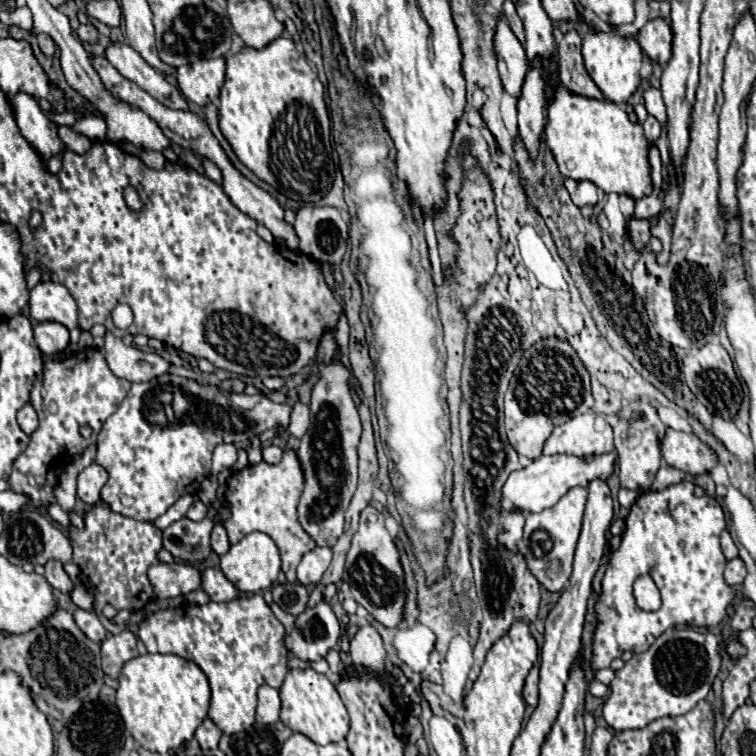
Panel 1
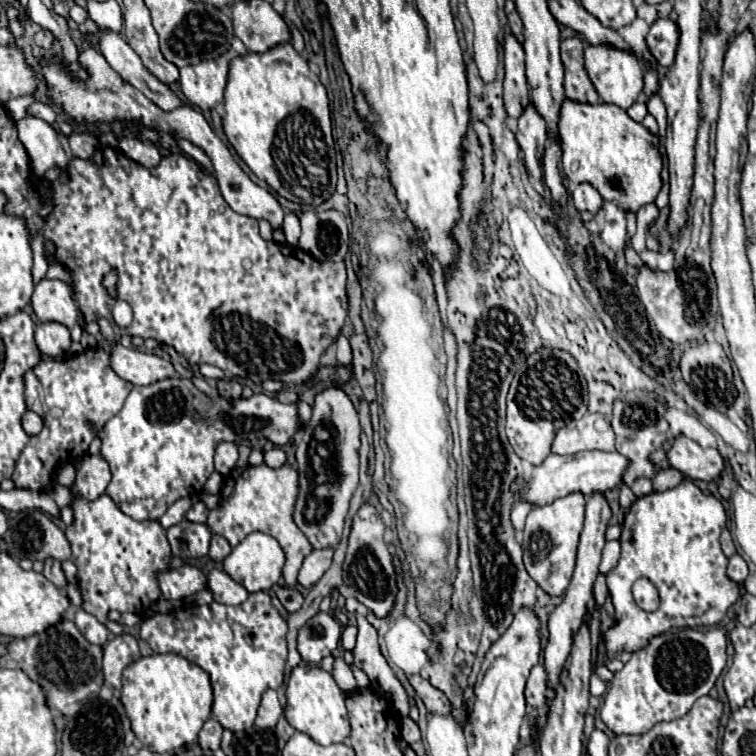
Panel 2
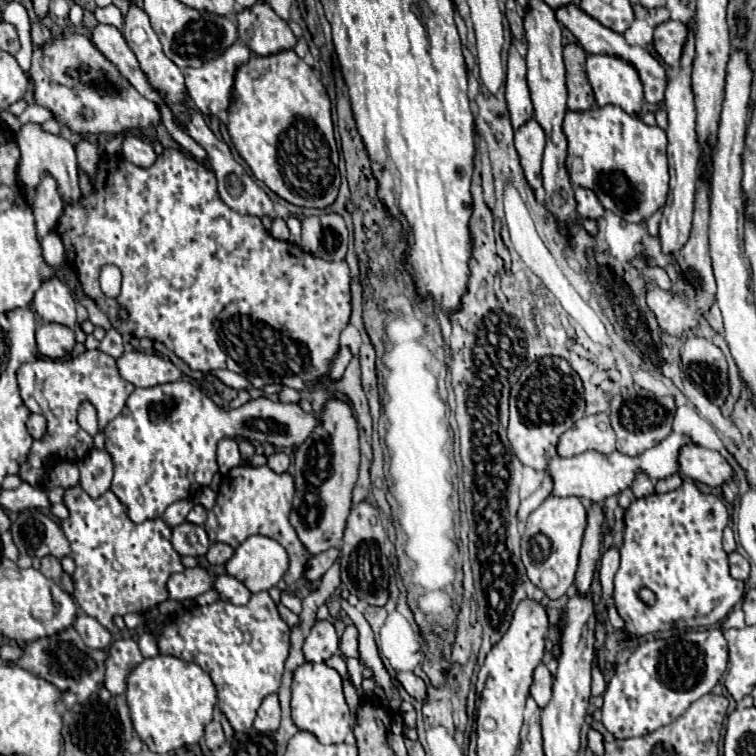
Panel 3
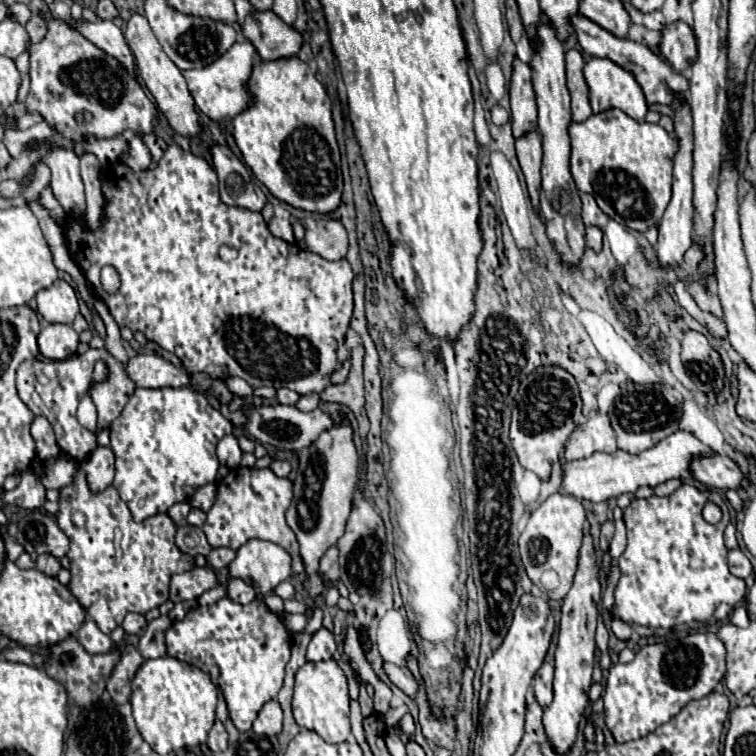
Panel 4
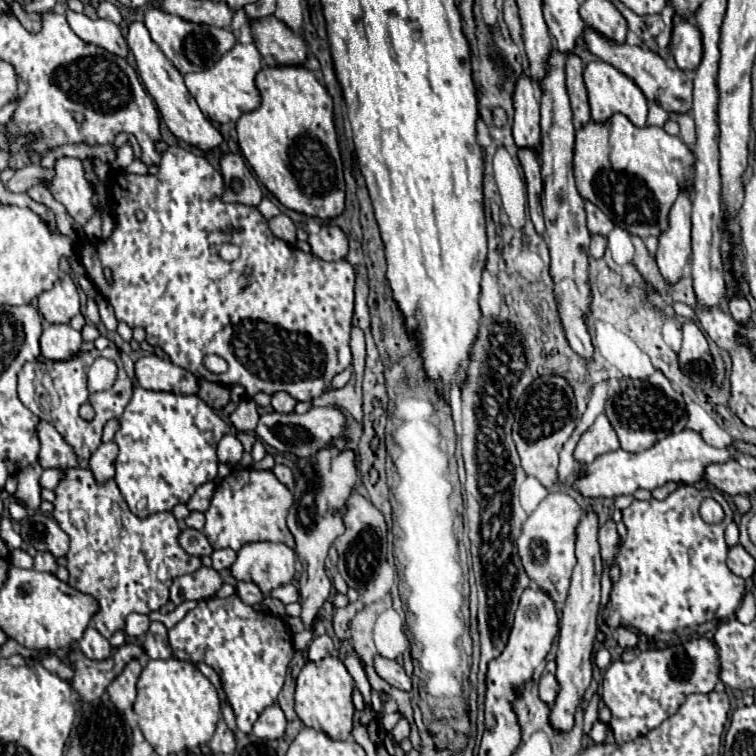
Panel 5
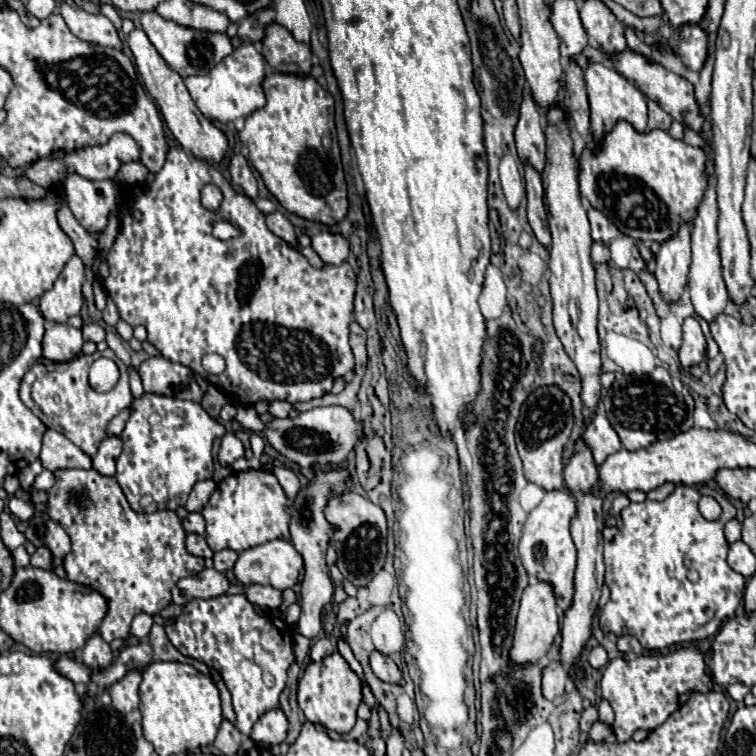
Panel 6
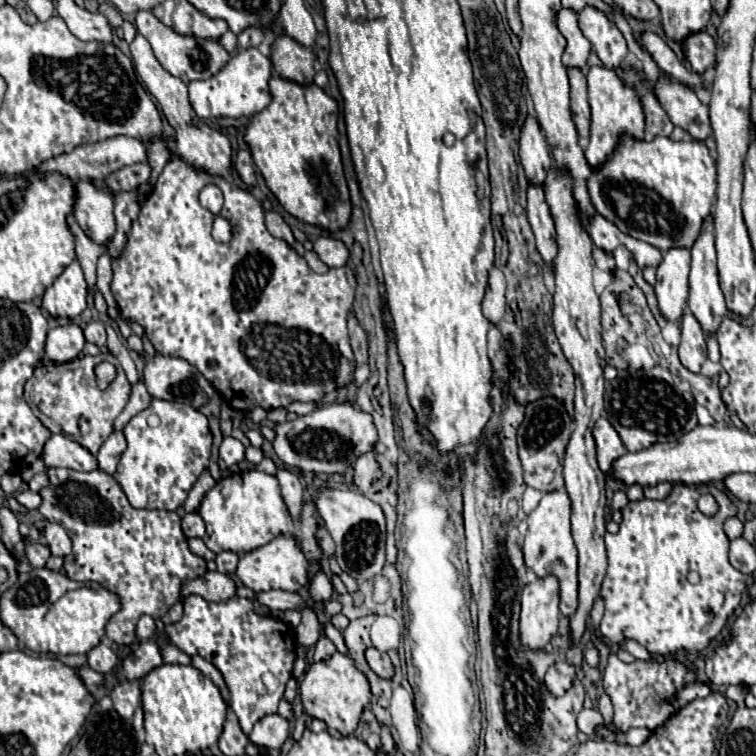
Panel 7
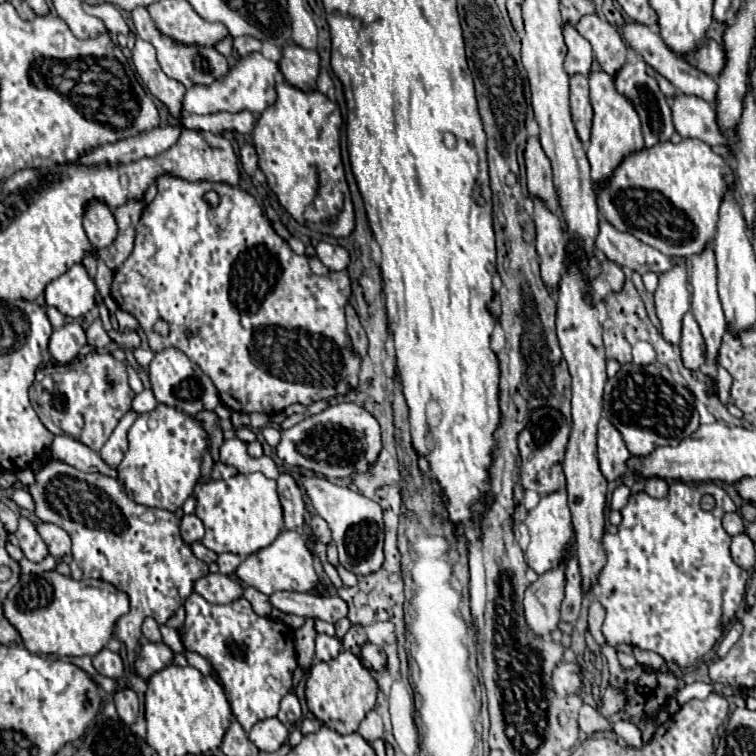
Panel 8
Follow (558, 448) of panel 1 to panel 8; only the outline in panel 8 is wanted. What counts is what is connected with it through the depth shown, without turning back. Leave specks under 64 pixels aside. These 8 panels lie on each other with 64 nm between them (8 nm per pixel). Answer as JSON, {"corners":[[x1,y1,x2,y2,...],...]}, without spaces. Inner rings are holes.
{"corners":[[602,418,598,422,598,460,600,470,608,482,622,478,628,472,628,460,632,454,628,452,622,434,610,424,610,420]]}

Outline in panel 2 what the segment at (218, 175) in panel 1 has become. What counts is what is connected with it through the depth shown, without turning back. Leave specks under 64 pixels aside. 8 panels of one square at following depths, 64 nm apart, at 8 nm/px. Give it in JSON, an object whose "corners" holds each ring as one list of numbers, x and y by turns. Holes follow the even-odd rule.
{"corners":[[177,139,177,144,181,150,187,153,191,158,195,159,197,163,203,167,208,173,212,171,212,163,205,152,185,139]]}

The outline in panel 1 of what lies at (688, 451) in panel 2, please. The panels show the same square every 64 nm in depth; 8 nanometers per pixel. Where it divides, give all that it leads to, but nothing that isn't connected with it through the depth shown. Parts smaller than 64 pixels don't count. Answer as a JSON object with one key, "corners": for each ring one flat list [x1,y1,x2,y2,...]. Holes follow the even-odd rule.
{"corners":[[672,428,666,430,662,440,662,456,670,466,692,476,708,474,714,466,718,466,718,456,708,444,694,434,684,434]]}

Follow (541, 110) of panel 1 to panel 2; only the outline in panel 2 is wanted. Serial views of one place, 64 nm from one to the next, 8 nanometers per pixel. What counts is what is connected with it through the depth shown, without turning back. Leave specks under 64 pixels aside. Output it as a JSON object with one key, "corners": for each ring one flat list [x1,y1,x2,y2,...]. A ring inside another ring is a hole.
{"corners":[[528,106,524,114,518,118,516,140,524,152,524,164,530,178,536,186,542,186,542,154,546,146,546,124,538,116,534,106]]}

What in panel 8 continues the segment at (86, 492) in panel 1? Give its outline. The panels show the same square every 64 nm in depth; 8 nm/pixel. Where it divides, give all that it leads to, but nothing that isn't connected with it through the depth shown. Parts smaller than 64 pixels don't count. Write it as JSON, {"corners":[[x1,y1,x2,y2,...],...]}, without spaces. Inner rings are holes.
{"corners":[[130,410,130,412,126,412,126,416,122,416,118,426,114,428,112,436,108,438,108,442,100,450,100,456,106,464,116,468,122,462,122,456,126,454,126,432,130,430,130,424,134,424,136,418,138,418,138,414,134,410]]}

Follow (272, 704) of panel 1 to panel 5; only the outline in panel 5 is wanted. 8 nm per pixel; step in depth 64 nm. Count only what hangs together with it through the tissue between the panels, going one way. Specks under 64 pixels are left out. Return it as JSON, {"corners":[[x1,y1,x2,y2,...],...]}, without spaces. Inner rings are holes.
{"corners":[[278,704,266,708,260,718,254,722,252,734,258,736,260,740,278,740,286,732,286,716]]}

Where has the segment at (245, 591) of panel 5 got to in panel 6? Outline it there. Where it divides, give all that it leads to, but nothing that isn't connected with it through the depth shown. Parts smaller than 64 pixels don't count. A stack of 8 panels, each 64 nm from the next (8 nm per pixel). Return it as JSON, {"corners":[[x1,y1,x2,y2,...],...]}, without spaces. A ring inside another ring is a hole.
{"corners":[[248,586,246,588,246,598,252,602,252,604,258,604,258,606,268,606,270,610,276,610,280,608,282,600,284,600,284,594,276,588,270,588,270,586]]}

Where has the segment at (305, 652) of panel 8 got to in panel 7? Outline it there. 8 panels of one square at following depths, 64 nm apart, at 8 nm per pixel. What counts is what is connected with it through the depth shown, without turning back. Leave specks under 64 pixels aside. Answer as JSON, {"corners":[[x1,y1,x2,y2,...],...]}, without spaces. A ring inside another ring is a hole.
{"corners":[[304,608,302,612,302,622,300,626,296,628,296,636,298,636,298,644,308,652,316,640,320,638,320,630,322,630,322,624,318,622,318,616,312,608]]}

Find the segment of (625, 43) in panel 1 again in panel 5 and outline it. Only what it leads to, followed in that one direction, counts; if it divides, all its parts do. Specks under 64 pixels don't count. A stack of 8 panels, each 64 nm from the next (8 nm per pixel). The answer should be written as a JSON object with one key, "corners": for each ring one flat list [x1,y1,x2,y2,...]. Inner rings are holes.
{"corners":[[596,60,590,62,584,68,584,82,588,88,588,100,590,100,590,110,592,110,592,122,606,122,614,114,624,114,628,120,636,126,646,126,646,114,648,114,648,102,644,102,642,90,620,70,614,66]]}

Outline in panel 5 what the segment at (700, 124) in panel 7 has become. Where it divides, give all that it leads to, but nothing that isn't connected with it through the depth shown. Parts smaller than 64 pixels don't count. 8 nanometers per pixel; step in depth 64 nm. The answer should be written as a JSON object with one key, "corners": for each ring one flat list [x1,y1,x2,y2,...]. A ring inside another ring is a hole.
{"corners":[[586,28,584,40,586,40,586,46,592,54,596,54,600,60,612,64,614,68,618,68,620,72,630,76,638,84,638,88,644,92,644,96,654,98,654,102,660,108,664,108,666,112,688,114,692,110,692,80,688,80,688,76,682,70,670,70,658,54,650,52,644,46,630,46,630,44,618,46,618,44,606,40,604,36,596,34,590,28]]}

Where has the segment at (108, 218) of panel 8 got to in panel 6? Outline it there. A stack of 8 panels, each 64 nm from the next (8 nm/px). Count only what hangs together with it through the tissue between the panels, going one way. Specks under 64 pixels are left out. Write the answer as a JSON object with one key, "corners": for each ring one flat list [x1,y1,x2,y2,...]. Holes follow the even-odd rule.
{"corners":[[68,174,62,182,64,200,76,220,94,236,100,236,110,212,116,208,116,186,112,180,86,180,78,174]]}

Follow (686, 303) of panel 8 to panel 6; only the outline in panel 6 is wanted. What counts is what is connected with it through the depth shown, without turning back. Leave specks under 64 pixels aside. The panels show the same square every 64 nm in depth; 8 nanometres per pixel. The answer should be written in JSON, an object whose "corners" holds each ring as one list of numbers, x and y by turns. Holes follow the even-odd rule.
{"corners":[[680,226,680,232,670,240,662,242,656,254,656,280,662,298,668,304,676,304,686,290,688,268,690,268,690,226]]}

